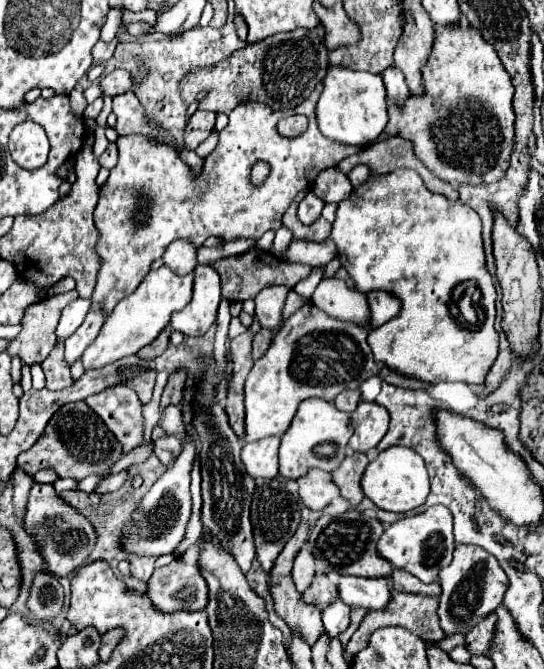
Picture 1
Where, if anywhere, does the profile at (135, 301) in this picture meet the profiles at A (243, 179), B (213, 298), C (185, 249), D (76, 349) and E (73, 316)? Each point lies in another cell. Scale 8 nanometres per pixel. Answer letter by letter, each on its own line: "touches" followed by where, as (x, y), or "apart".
A: touches (128, 294)
B: touches (188, 303)
C: touches (177, 274)
D: touches (95, 338)
E: apart

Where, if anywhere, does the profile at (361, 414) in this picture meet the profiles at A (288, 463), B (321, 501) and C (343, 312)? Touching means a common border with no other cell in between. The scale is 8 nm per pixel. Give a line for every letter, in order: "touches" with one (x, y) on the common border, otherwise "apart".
A: touches (351, 434)
B: apart
C: apart

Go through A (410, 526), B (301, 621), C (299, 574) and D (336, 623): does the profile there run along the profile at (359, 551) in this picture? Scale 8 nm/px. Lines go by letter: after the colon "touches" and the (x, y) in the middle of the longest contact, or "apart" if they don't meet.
A: touches (379, 554)
B: touches (308, 534)
C: touches (310, 551)
D: apart

